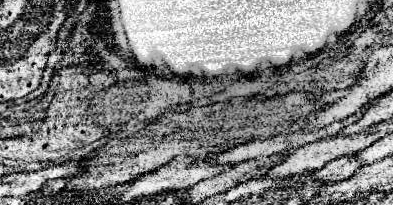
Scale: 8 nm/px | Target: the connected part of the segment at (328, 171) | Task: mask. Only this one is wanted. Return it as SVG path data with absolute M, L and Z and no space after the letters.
M341 157L341 159L335 159L331 161L329 165L313 171L313 175L317 177L317 181L321 183L335 183L341 181L341 179L348 179L355 173L355 169L359 169L361 163L353 161L351 157Z

